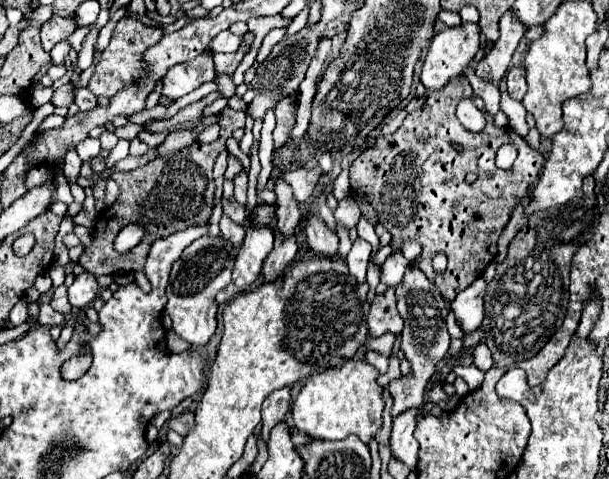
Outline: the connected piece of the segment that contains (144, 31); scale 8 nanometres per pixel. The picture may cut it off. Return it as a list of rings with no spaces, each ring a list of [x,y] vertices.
[[[121,17],[119,23],[115,25],[113,37],[109,47],[103,51],[103,57],[95,69],[95,75],[91,77],[87,89],[91,93],[95,93],[97,97],[113,97],[117,91],[121,91],[123,87],[129,87],[133,83],[139,83],[141,79],[145,79],[149,75],[147,63],[143,59],[143,53],[147,49],[151,49],[153,45],[157,45],[163,39],[163,31],[145,23],[139,23],[135,17]]]

